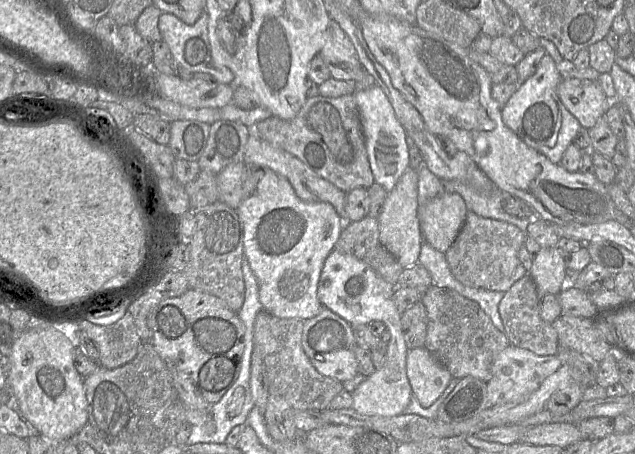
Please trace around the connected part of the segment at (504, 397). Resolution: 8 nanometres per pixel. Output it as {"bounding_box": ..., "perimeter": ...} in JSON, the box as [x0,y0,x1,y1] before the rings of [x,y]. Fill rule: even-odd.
{"bounding_box":[486,344,562,407],"perimeter":[[[509,344],[496,356],[491,365],[491,379],[486,382],[489,407],[507,403],[521,403],[561,365],[562,362],[557,355],[539,356],[530,350]]]}

